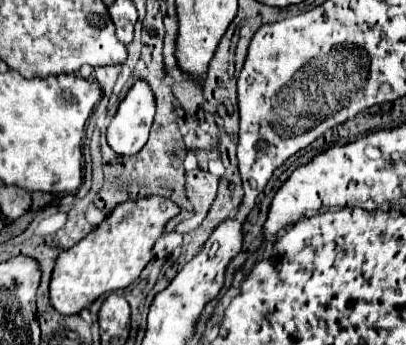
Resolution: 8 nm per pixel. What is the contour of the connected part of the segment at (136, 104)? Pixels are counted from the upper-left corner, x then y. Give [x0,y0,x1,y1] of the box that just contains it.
[107,81,155,155]

